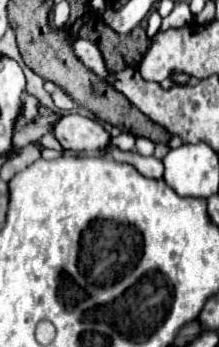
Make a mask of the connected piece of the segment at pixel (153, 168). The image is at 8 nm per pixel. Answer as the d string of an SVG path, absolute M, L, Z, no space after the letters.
M109 147L105 151L105 157L109 159L115 159L115 161L125 161L125 163L131 163L135 165L135 169L145 175L145 177L153 177L153 179L161 179L163 177L163 163L155 157L143 157L139 153L133 153L133 151L119 151L119 149L113 149Z

